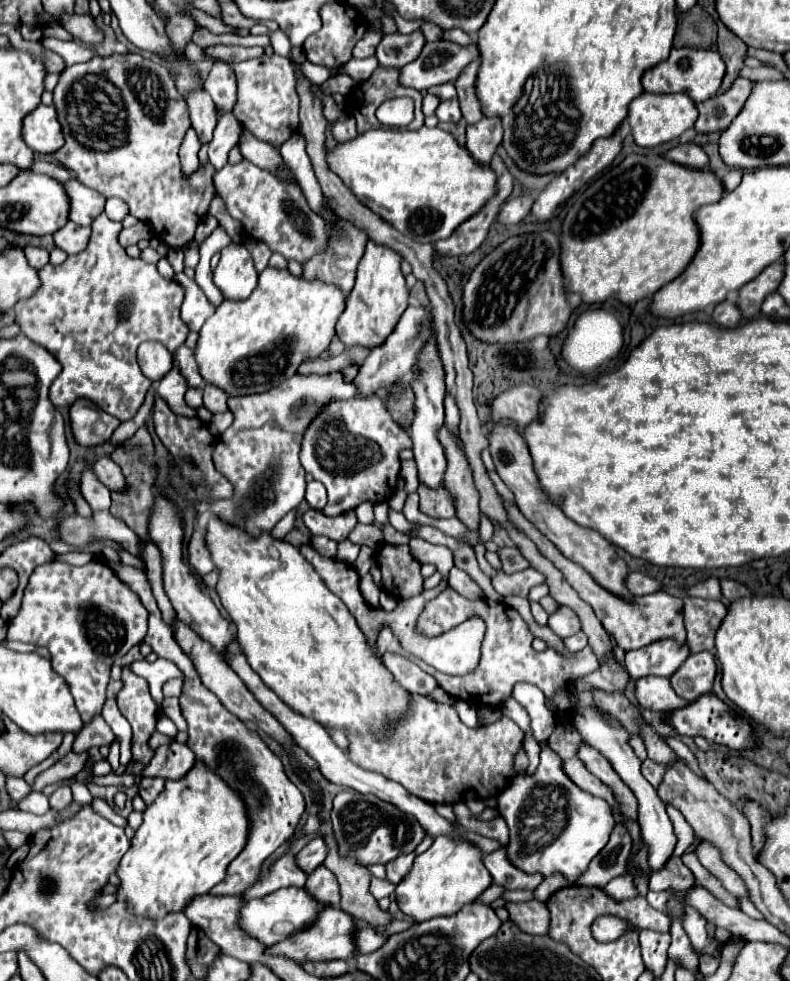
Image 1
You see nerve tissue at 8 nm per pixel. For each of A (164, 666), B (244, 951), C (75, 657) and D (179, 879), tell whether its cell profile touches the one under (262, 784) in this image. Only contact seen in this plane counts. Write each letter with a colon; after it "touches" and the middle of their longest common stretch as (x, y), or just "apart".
A: touches (174, 664)
B: touches (223, 894)
C: touches (130, 590)
D: touches (247, 813)

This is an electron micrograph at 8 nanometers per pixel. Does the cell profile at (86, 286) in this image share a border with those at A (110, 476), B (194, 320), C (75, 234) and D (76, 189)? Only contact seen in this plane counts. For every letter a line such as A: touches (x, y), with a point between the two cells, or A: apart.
A: apart
B: touches (181, 304)
C: touches (86, 245)
D: touches (94, 217)

